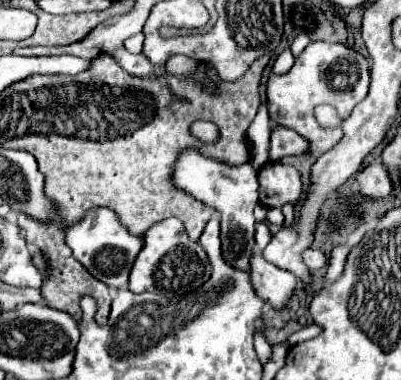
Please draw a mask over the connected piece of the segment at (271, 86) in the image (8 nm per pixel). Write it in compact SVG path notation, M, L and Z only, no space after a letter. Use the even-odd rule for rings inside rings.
M317 41L305 47L305 51L295 59L295 65L285 75L271 73L267 83L267 103L271 121L285 125L287 129L297 131L305 139L309 139L309 153L319 157L343 137L343 129L325 129L317 123L313 109L317 105L333 105L341 119L347 119L353 107L365 99L369 91L369 63L367 59L341 45L341 43L327 43Z

